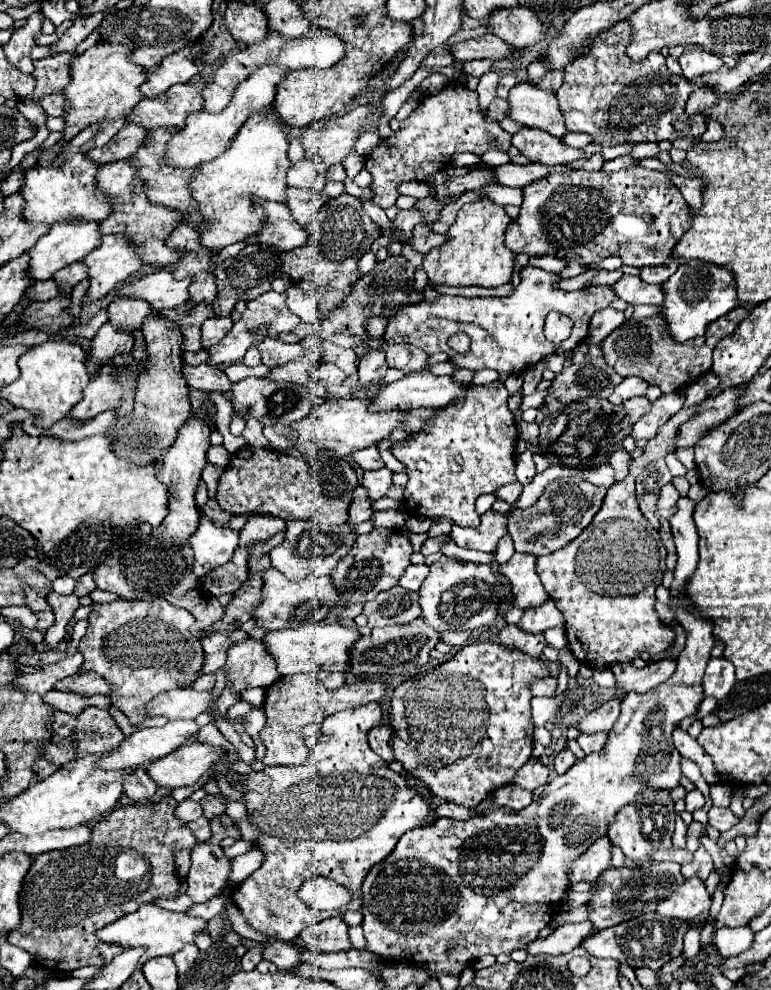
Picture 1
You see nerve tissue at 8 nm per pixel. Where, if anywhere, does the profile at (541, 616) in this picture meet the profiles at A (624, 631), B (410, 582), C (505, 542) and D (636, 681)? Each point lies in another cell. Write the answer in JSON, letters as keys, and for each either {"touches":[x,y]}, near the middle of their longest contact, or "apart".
{"A":{"touches":[558,609]},"B":"apart","C":"apart","D":"apart"}

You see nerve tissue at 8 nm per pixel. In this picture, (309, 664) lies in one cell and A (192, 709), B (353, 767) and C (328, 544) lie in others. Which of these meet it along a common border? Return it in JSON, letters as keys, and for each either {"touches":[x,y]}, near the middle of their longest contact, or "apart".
{"A":"apart","B":"apart","C":"apart"}

